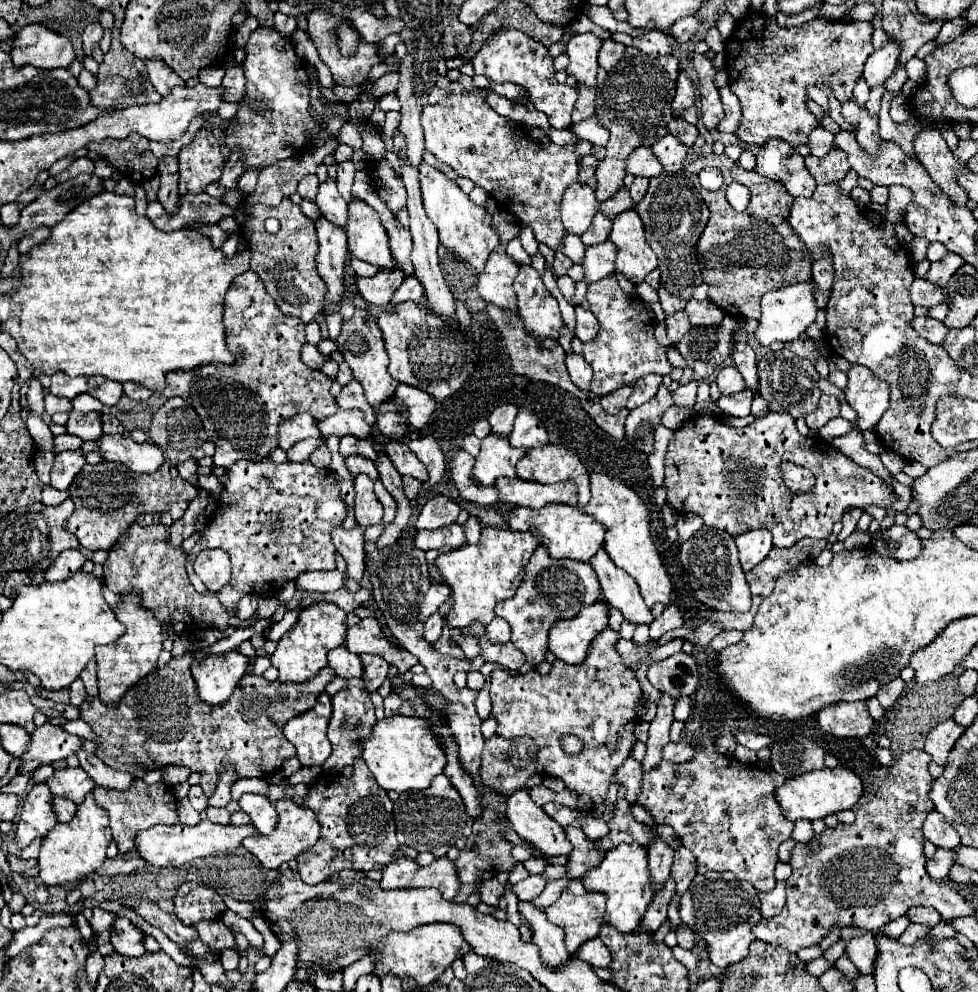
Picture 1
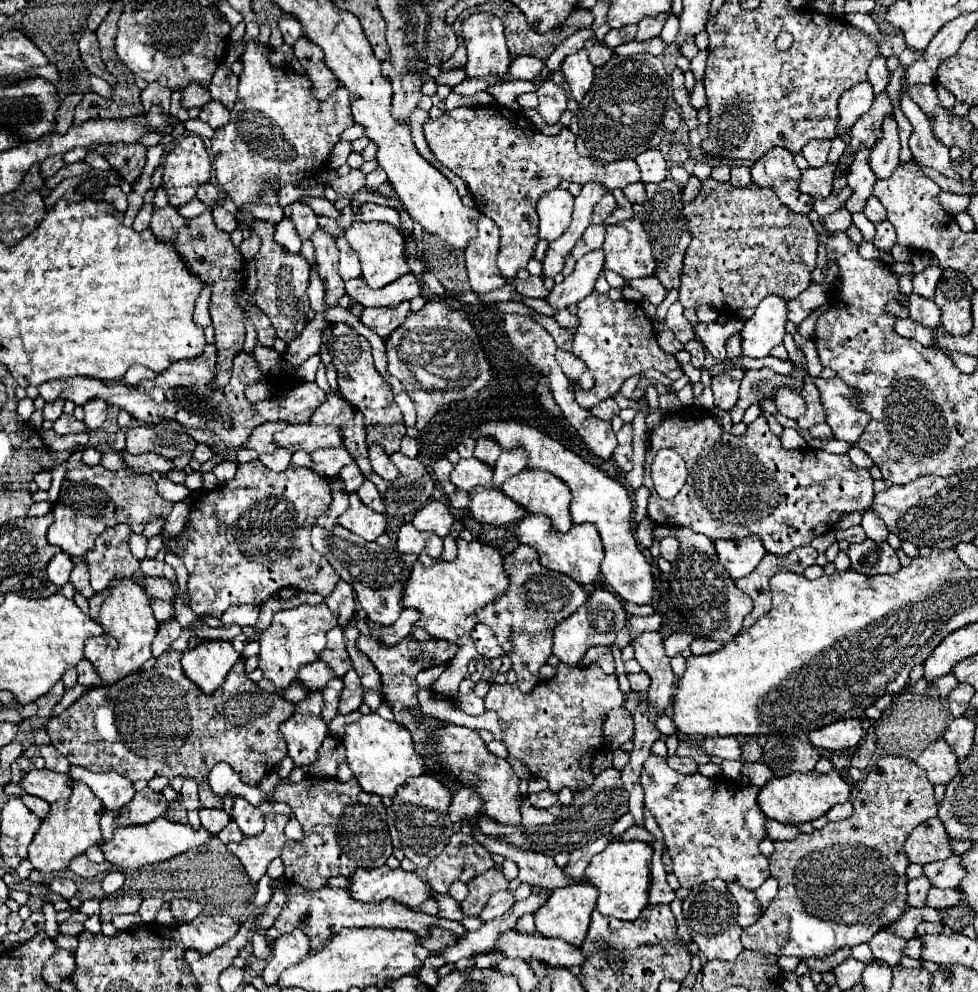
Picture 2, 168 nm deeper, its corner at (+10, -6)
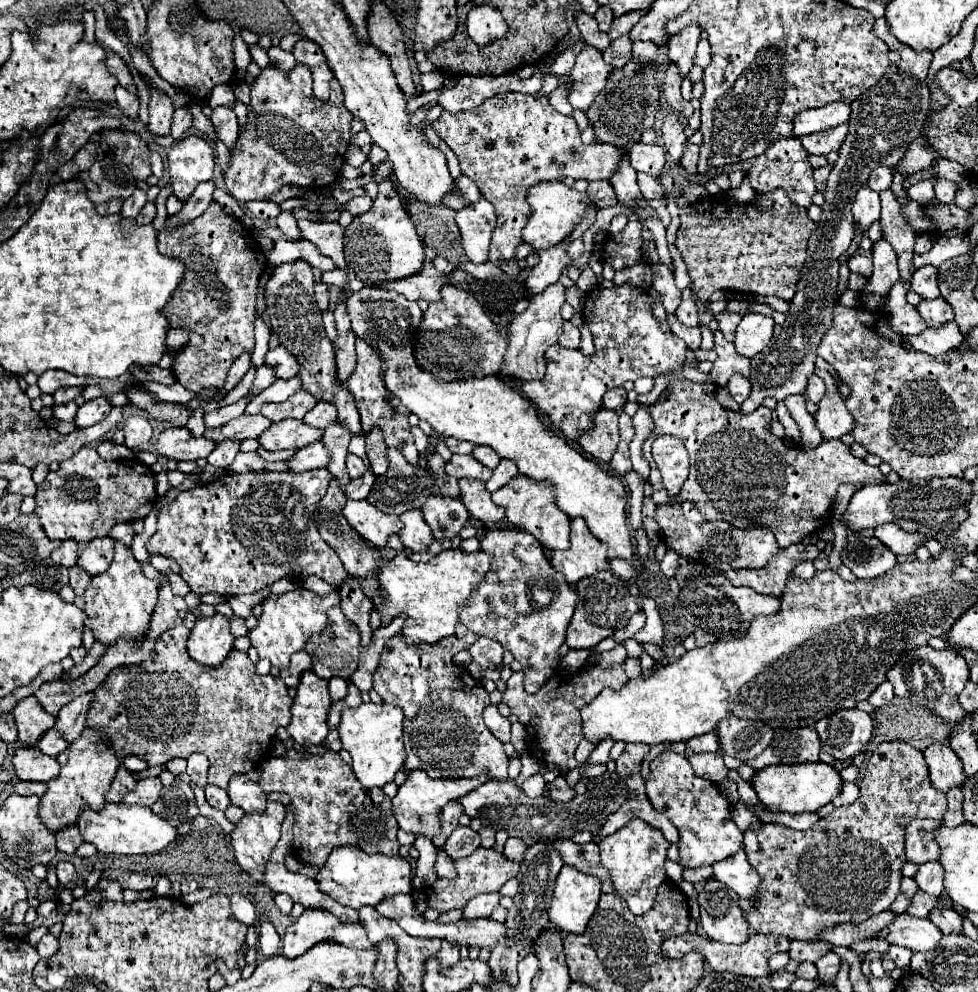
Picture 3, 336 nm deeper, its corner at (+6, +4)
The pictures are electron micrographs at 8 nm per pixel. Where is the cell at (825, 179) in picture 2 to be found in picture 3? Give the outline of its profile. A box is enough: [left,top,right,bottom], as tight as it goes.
[813,164,833,192]

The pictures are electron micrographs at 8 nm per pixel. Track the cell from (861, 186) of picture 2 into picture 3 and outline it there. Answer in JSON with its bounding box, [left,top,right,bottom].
[853,184,879,232]

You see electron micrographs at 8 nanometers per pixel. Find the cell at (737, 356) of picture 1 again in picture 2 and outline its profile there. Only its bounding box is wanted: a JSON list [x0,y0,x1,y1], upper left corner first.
[727,334,743,360]

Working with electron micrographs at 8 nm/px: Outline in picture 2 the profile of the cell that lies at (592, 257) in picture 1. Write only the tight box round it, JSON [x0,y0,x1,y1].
[545,250,603,310]

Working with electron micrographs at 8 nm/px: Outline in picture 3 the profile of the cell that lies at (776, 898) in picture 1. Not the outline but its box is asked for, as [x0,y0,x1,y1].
[713,850,761,900]

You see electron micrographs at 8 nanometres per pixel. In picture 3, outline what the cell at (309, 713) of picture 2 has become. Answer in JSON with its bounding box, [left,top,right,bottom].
[287,670,331,746]

